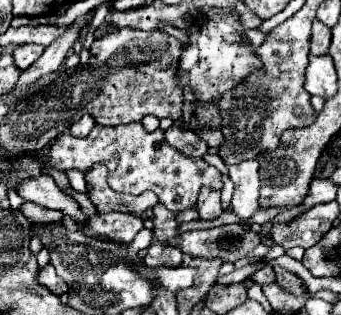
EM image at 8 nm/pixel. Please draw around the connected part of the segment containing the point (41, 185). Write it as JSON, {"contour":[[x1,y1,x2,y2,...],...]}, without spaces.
{"contour":[[40,175,40,177,30,177,30,179,20,181,20,189,16,189,16,193,26,201,38,203,40,207,58,209,64,213,64,217,74,217,74,221,78,221,80,225,82,225,82,221,88,221,86,215,82,213,80,205,72,197,64,195,56,187,56,183,50,175]]}

